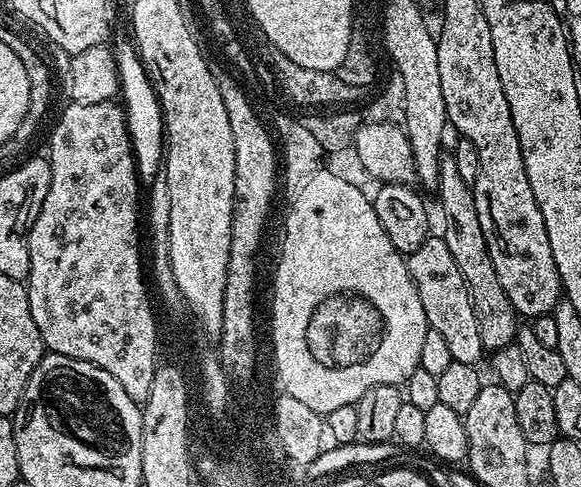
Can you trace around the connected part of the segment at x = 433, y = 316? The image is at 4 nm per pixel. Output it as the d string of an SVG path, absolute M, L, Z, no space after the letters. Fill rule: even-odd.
M427 237L424 245L408 256L406 268L416 285L416 293L420 293L427 328L444 336L454 362L481 364L484 348L480 341L480 329L476 325L476 313L472 313L472 297L468 297L464 277L460 277L460 269L456 269L456 261L452 261L448 245L441 237Z

